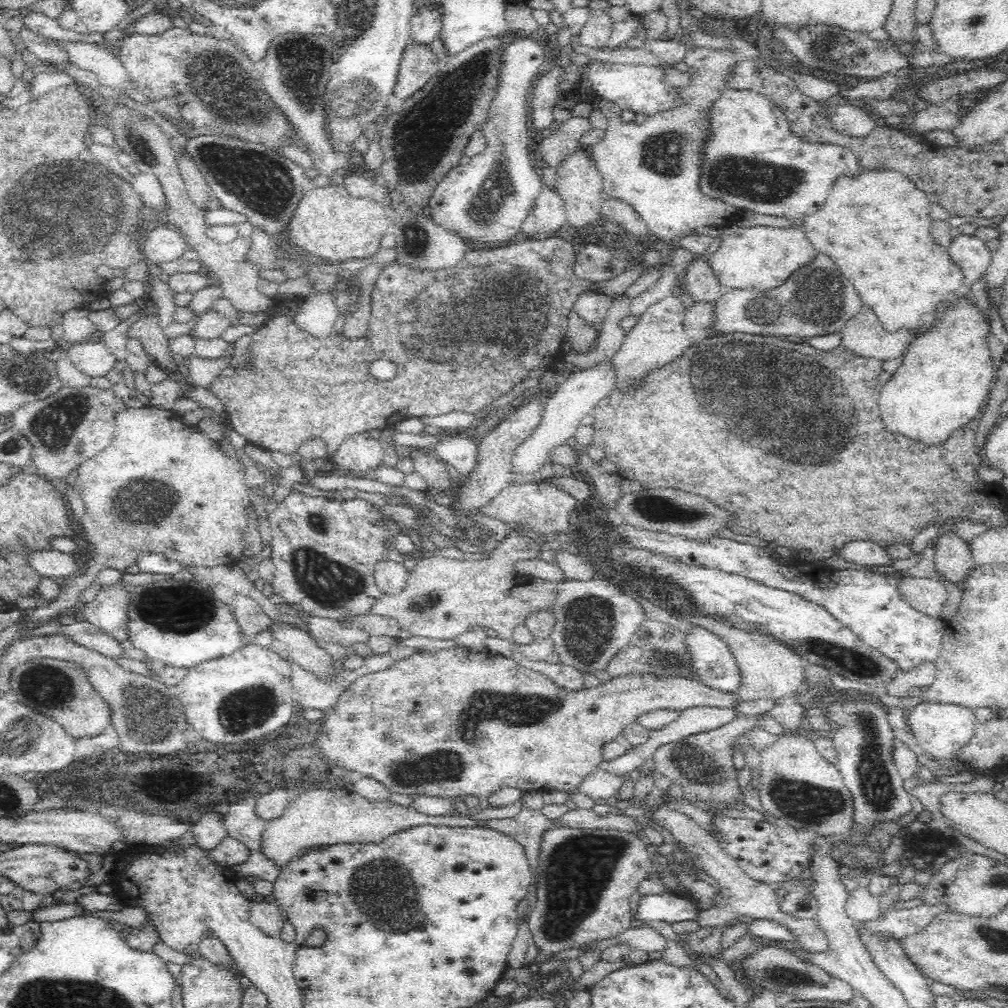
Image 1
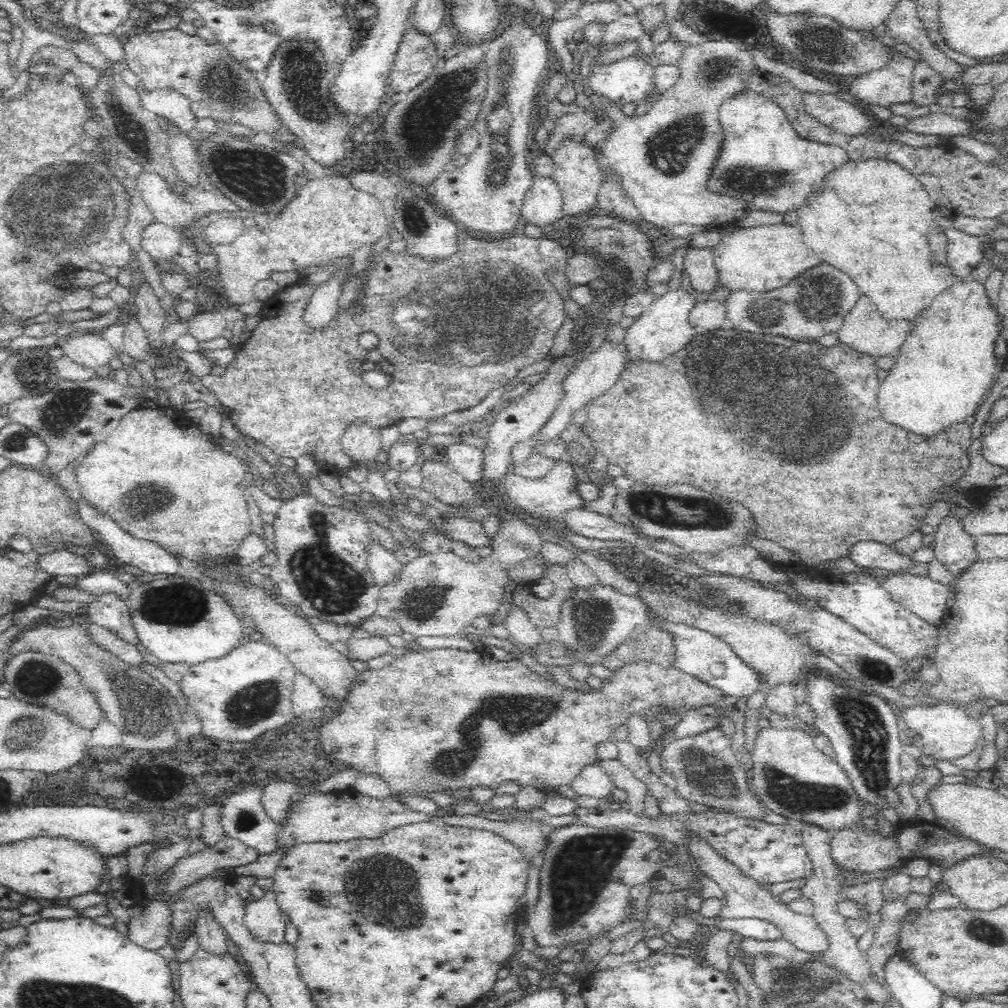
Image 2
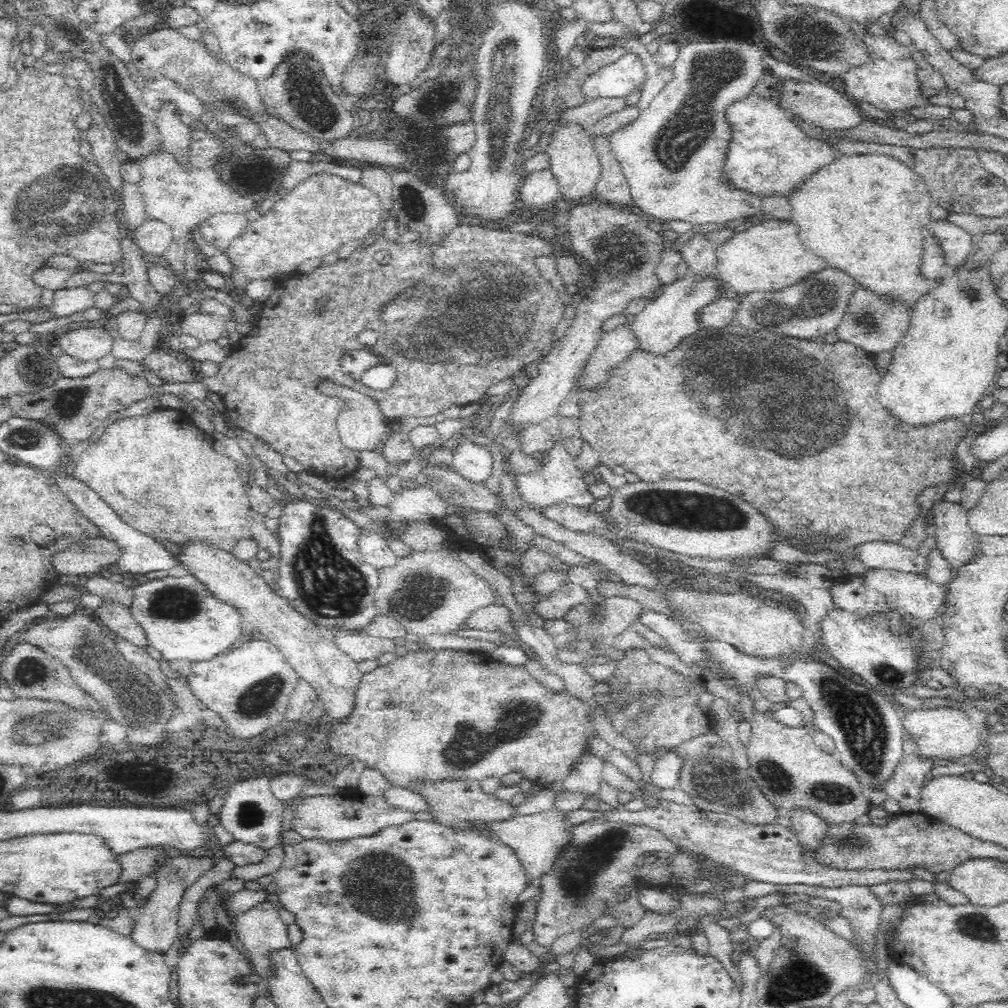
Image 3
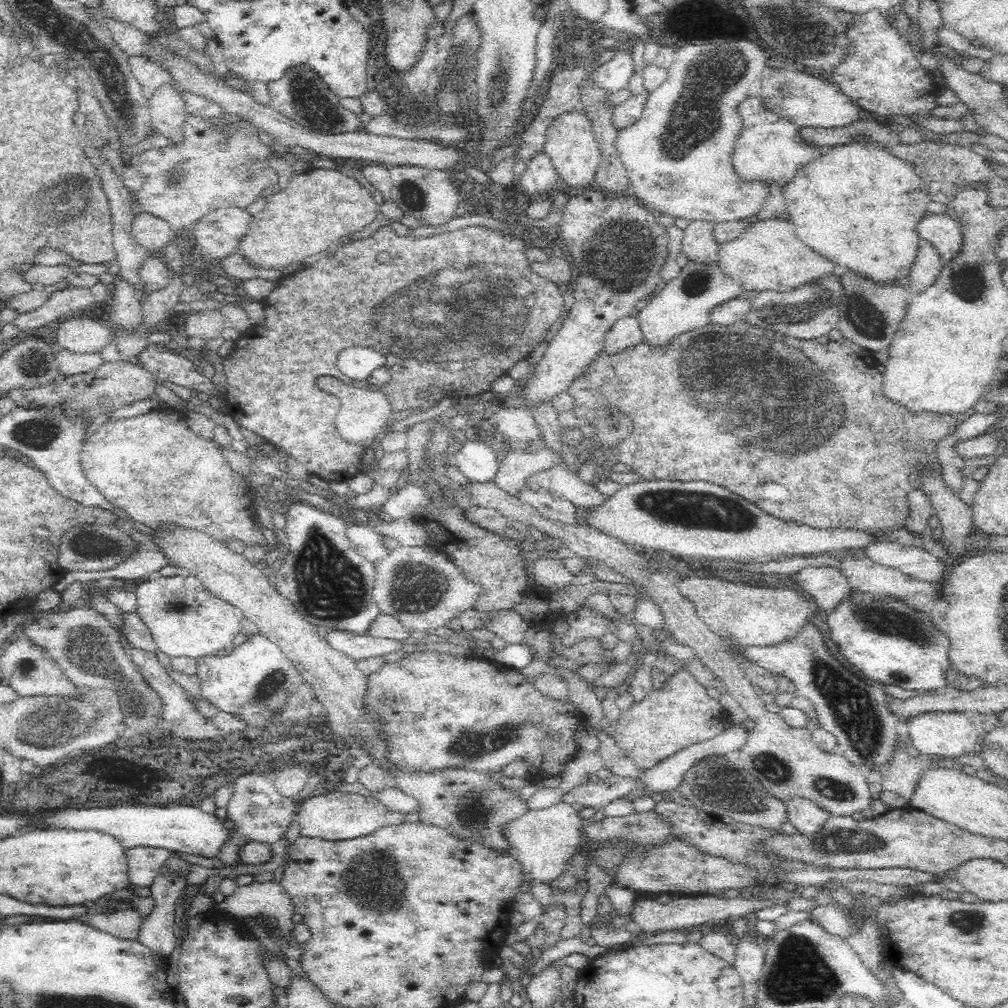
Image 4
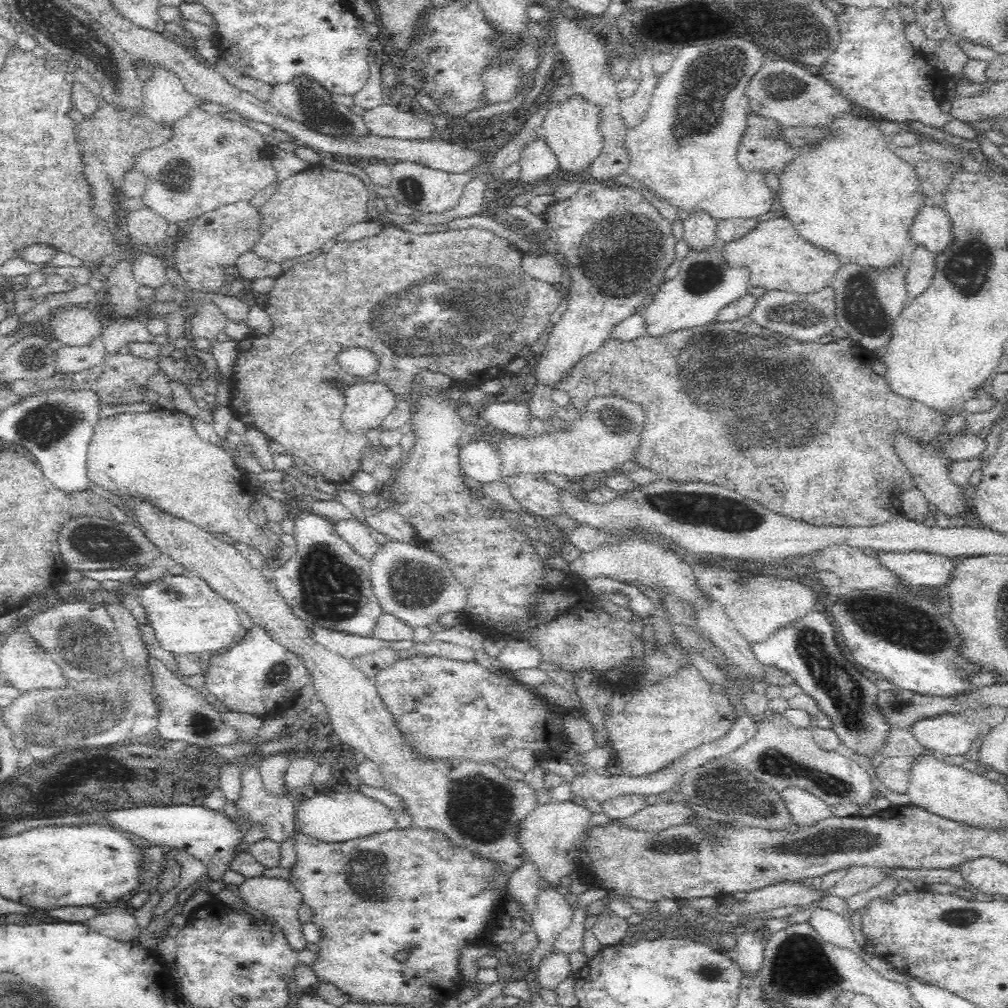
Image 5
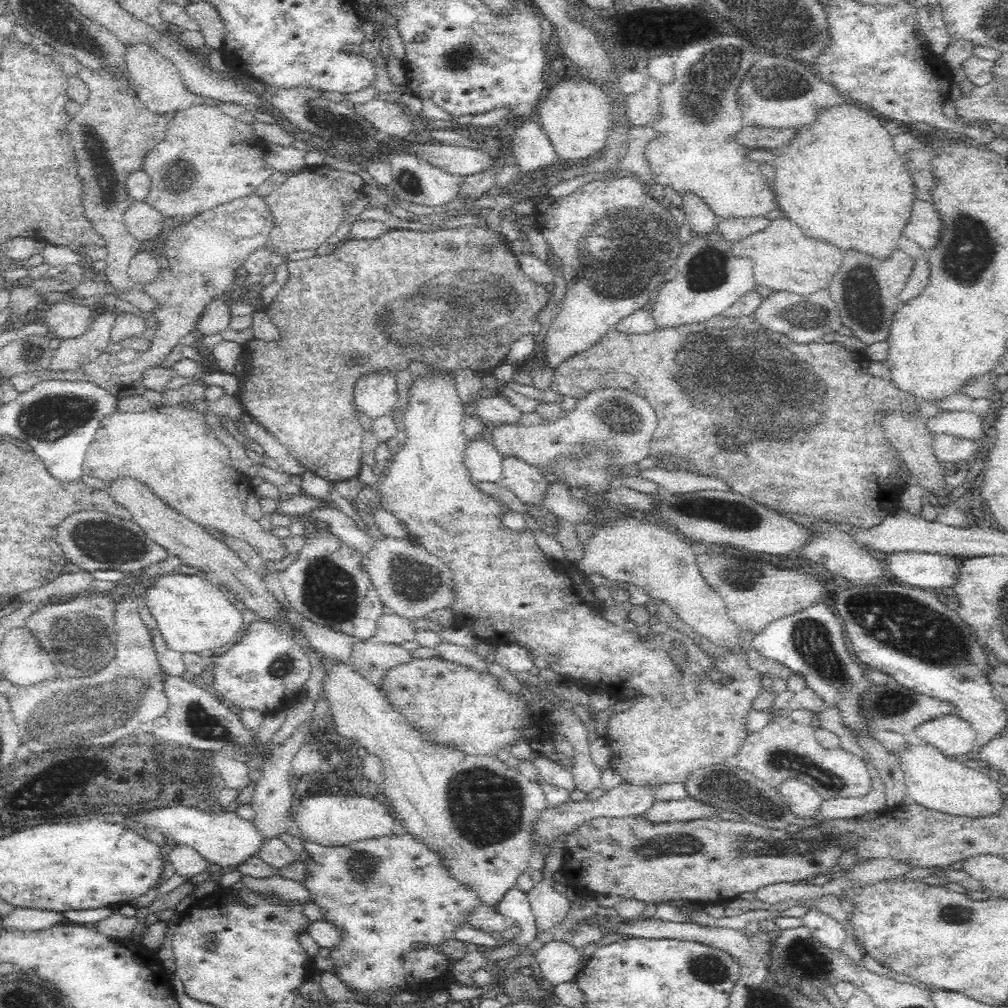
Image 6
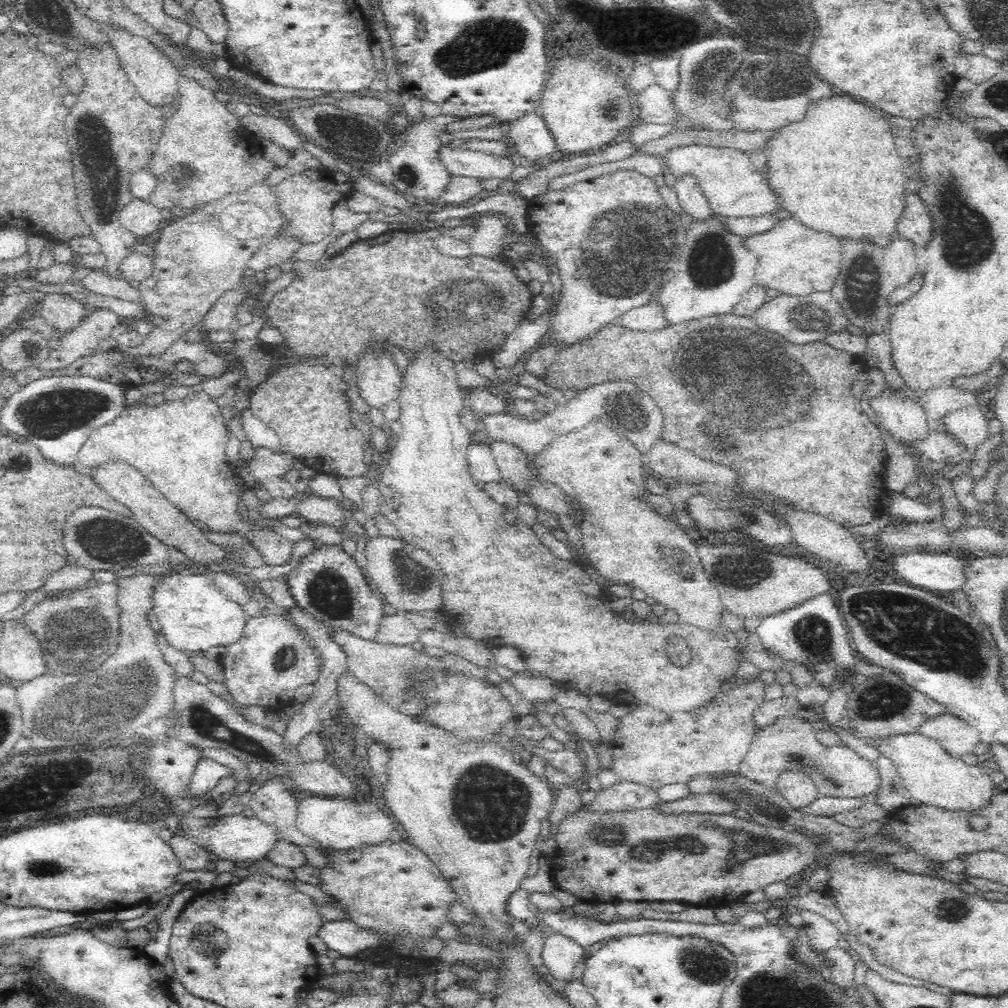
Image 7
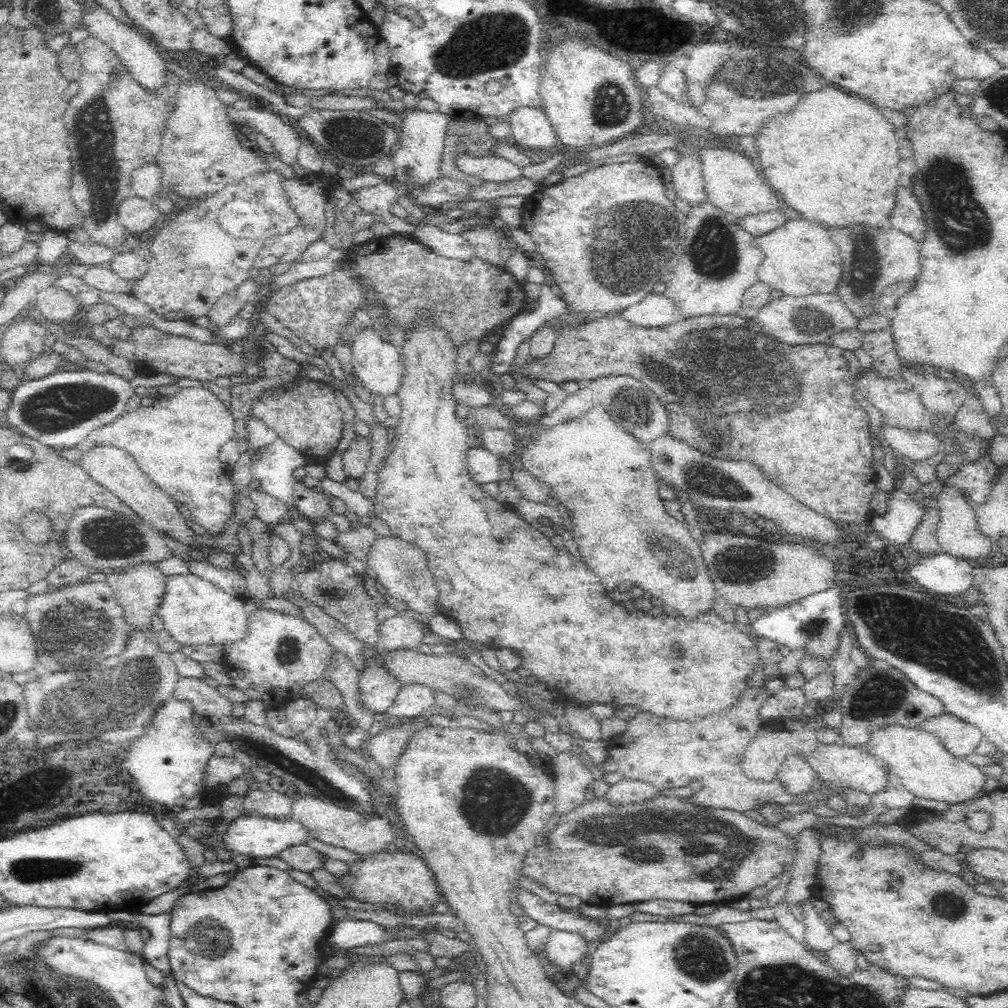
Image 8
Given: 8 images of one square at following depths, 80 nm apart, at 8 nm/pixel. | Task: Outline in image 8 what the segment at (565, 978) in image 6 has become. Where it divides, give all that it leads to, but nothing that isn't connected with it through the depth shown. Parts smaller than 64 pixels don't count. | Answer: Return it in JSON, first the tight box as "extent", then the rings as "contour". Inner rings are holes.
{"extent":[546,929,588,972],"contour":[[[553,929],[546,942],[546,957],[558,963],[562,972],[570,972],[572,965],[586,952],[588,939],[580,931]]]}

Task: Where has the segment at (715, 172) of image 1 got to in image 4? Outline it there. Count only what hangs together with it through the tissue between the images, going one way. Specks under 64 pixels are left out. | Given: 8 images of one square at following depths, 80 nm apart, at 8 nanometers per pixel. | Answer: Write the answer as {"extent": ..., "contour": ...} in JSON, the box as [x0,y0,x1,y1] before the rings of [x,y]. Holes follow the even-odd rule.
{"extent":[732,95,821,187],"contour":[[[749,95],[740,104],[740,117],[744,126],[734,146],[732,163],[742,179],[762,179],[769,186],[777,184],[782,187],[794,176],[797,168],[806,161],[815,159],[821,152],[821,148],[801,141],[798,126],[773,112],[764,110],[761,100],[753,95]]]}

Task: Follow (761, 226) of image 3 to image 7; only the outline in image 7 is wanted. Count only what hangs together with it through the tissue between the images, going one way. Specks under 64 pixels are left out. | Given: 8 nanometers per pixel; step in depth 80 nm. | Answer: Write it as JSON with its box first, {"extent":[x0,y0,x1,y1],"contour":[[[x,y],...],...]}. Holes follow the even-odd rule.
{"extent":[744,220,840,297],"contour":[[[784,220],[774,230],[744,240],[744,247],[759,257],[755,267],[755,282],[782,294],[804,297],[814,292],[831,291],[840,274],[840,246],[838,240],[822,230],[804,226],[800,220]]]}

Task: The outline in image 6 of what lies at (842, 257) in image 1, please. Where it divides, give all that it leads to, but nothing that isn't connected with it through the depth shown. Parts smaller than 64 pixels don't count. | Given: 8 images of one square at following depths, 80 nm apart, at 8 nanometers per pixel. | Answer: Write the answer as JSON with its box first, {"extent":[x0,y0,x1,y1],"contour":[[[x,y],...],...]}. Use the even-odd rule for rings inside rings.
{"extent":[770,101,914,256],"contour":[[[851,101],[819,108],[812,123],[798,126],[794,136],[771,150],[776,169],[770,181],[778,208],[806,232],[818,232],[828,242],[848,250],[858,248],[874,256],[888,256],[896,248],[908,218],[914,183],[903,155],[896,152],[893,136],[882,126],[882,117]]]}

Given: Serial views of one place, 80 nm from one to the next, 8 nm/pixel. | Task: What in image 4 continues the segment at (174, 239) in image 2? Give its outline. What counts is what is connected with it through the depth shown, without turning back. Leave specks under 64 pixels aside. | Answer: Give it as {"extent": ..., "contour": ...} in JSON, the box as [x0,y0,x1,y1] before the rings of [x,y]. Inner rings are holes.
{"extent":[131,210,171,254],"contour":[[[144,210],[133,215],[131,233],[149,253],[156,254],[165,249],[171,238],[168,222]]]}

